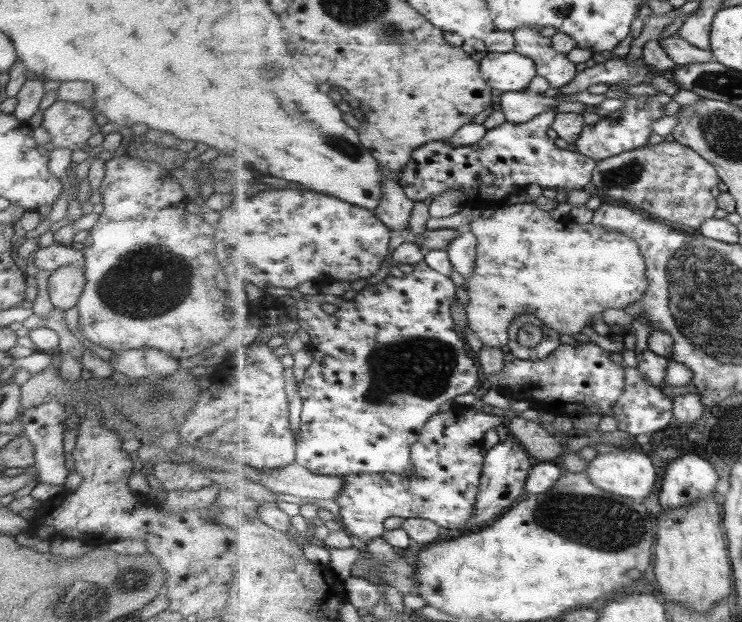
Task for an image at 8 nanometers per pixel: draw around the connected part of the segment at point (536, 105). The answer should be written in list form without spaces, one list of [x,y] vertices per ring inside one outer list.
[[[528,91],[503,92],[500,96],[500,104],[508,120],[513,123],[527,123],[534,120],[536,116],[556,110],[560,113],[579,113],[586,114],[591,107],[584,102],[560,103],[555,97],[544,97],[539,94],[530,94]]]

